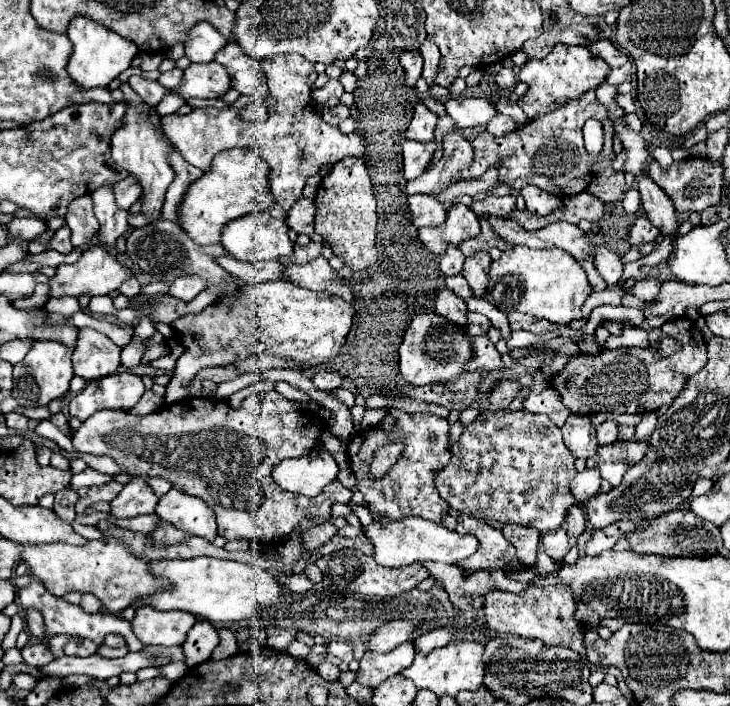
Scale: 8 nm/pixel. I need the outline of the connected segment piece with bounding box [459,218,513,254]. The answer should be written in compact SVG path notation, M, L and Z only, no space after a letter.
M481 218L481 234L479 234L477 238L467 240L465 244L461 244L459 250L461 250L463 254L471 254L469 250L481 250L481 248L487 248L487 250L489 250L492 247L497 247L502 251L513 248L511 244L505 242L499 235L491 230L491 226L487 224L487 220Z

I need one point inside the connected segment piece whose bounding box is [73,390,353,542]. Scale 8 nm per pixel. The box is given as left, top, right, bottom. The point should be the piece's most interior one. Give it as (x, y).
(191, 443)

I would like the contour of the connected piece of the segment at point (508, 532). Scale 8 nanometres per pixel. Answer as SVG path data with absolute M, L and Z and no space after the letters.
M505 526L503 534L517 548L517 558L525 566L535 566L541 532L533 530L531 526Z

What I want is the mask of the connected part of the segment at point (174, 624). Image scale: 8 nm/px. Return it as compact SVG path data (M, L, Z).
M139 606L135 618L131 620L133 634L147 646L179 646L185 642L185 636L193 628L193 624L195 616L189 612L163 612L153 610L153 606Z

